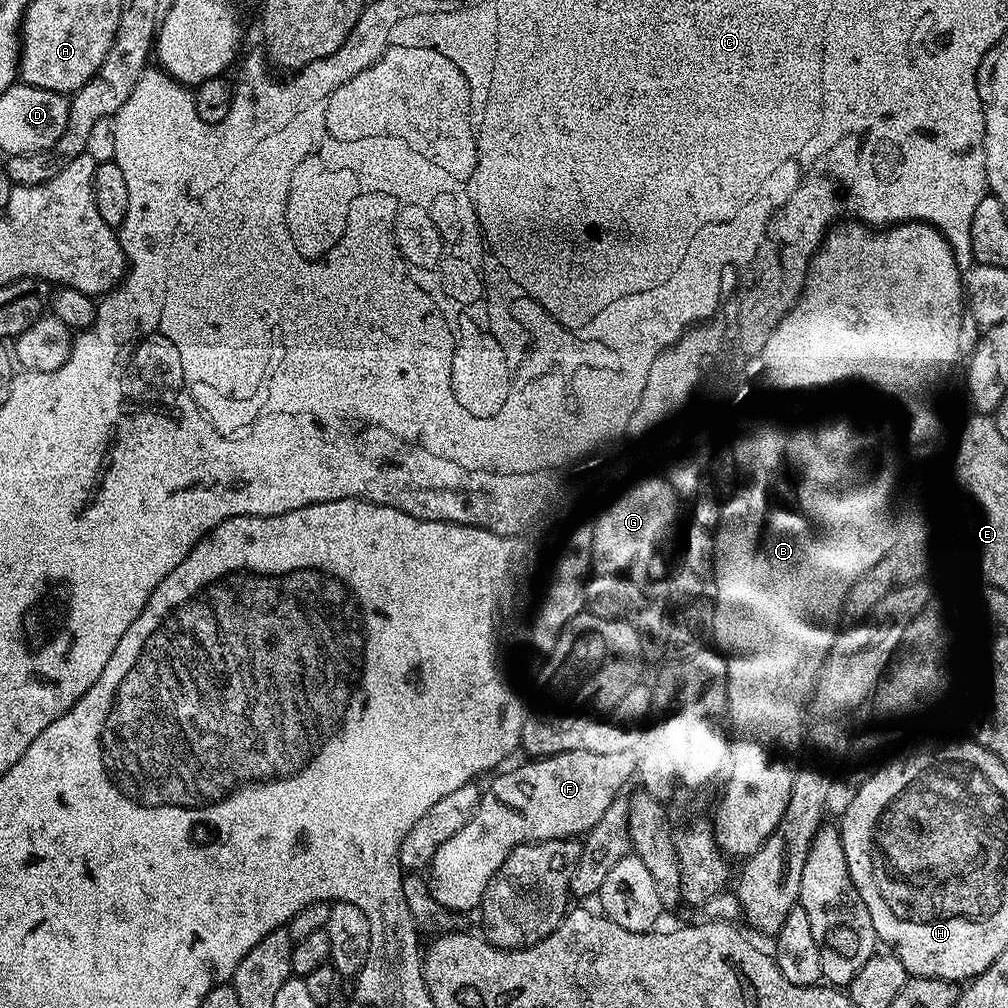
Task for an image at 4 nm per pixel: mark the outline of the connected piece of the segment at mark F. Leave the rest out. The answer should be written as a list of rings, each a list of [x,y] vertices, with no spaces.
[[[577,750],[574,752],[563,752],[557,756],[542,756],[539,758],[529,759],[529,764],[524,764],[521,768],[516,768],[513,772],[501,771],[501,776],[493,775],[489,782],[488,788],[486,787],[481,791],[480,801],[478,802],[478,810],[474,810],[474,818],[470,818],[470,822],[466,822],[466,826],[462,826],[462,830],[458,830],[458,834],[454,834],[454,838],[450,838],[446,842],[442,842],[442,846],[438,846],[438,850],[432,858],[430,865],[430,873],[427,877],[427,887],[430,889],[430,896],[433,901],[441,909],[448,909],[452,912],[460,912],[463,914],[470,913],[473,910],[479,909],[480,899],[482,894],[486,890],[486,886],[494,878],[494,874],[500,869],[500,862],[512,851],[513,848],[517,848],[519,844],[531,844],[533,842],[539,842],[541,840],[566,840],[569,838],[583,837],[587,832],[593,828],[598,822],[598,818],[602,818],[602,814],[606,814],[606,810],[610,810],[610,806],[621,795],[620,791],[628,784],[628,779],[633,779],[634,773],[637,771],[637,761],[631,755],[618,755],[618,756],[595,756],[589,752],[583,750]]]

